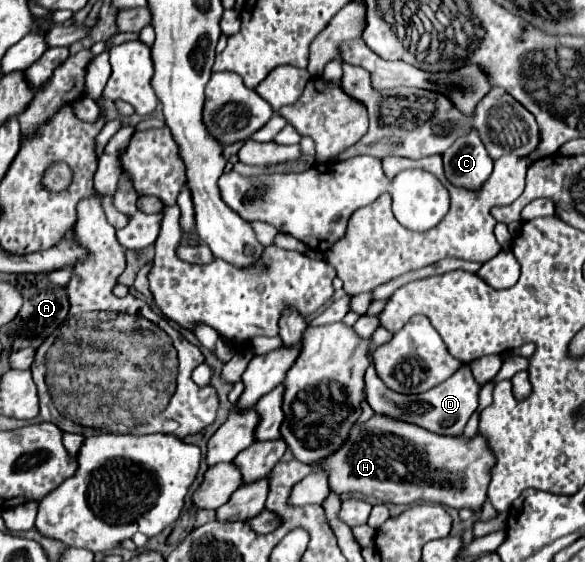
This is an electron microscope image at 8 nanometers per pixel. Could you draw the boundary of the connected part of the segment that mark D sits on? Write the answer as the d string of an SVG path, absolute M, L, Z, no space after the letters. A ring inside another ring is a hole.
M463 364L449 380L441 382L439 386L431 388L429 392L423 394L399 394L389 390L381 378L375 374L375 368L371 366L365 374L365 392L367 392L367 404L371 406L371 410L375 414L383 414L383 416L391 416L403 422L411 422L417 424L429 432L435 434L445 434L445 436L461 436L463 428L469 420L469 416L477 410L479 406L479 390L481 386L475 382L471 370L467 364Z

